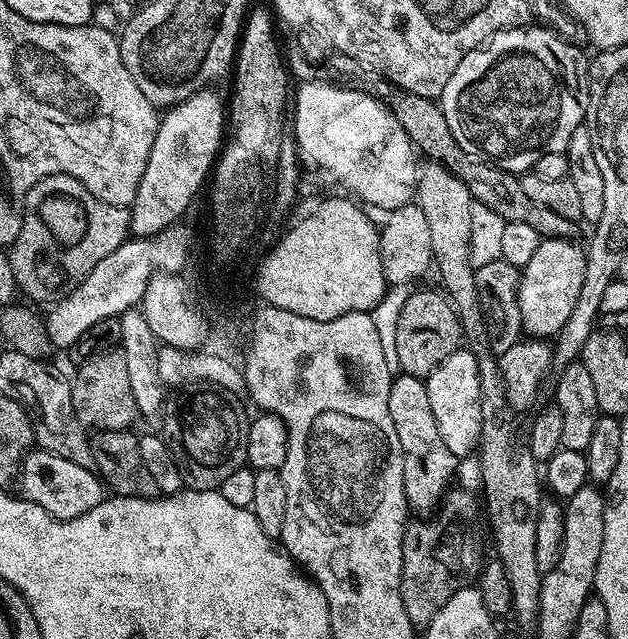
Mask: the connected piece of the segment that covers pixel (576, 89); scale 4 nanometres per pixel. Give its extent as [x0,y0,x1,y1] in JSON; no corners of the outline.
[440,24,590,172]

